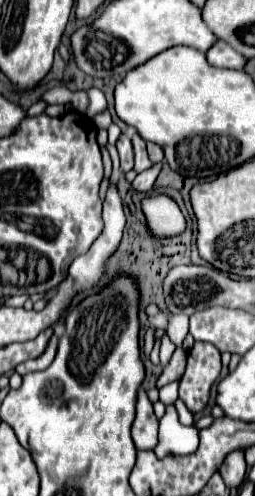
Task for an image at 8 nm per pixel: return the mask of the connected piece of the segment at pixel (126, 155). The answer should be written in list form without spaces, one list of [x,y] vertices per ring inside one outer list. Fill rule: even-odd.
[[[121,134],[117,140],[117,150],[119,150],[119,158],[121,158],[121,170],[129,172],[133,168],[133,148],[131,148],[131,140],[127,134]]]

